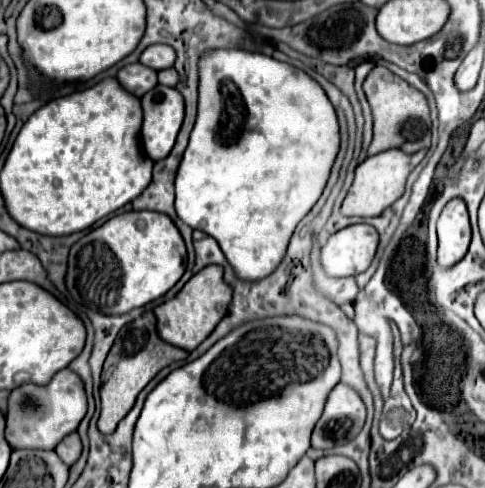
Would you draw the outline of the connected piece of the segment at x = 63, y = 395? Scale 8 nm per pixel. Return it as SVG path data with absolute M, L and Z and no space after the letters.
M61 369L49 385L21 385L9 395L5 439L13 449L55 449L55 445L73 433L87 413L87 395L83 381L71 371Z

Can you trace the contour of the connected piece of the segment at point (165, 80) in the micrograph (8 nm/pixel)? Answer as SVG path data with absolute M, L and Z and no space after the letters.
M163 69L159 71L159 83L167 85L167 87L175 87L179 81L179 73L175 69Z

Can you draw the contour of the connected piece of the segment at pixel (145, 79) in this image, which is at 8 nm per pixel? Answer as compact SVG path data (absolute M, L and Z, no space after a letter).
M133 63L119 69L117 79L129 93L143 97L149 89L157 85L157 71L151 67L145 67L143 63Z

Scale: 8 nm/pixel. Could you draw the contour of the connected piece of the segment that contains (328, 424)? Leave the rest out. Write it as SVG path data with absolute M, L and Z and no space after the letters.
M339 383L329 393L325 411L315 425L311 445L315 449L331 449L347 443L365 425L365 403L353 387Z

